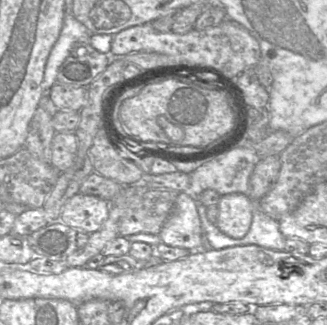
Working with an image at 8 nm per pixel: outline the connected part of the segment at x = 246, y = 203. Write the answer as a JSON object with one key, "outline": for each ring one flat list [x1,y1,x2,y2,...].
{"outline":[[231,193,222,195,217,206,217,228,231,238,243,238,251,227,255,202,245,194]]}

